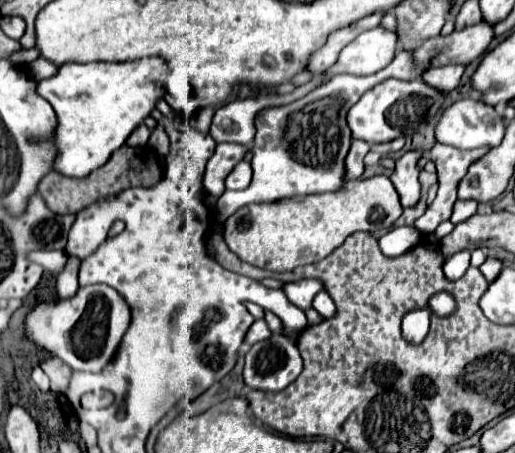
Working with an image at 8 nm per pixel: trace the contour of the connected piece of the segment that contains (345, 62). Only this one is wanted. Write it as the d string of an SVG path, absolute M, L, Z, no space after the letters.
M363 31L355 41L341 51L337 63L327 71L329 77L337 73L371 75L387 67L395 57L397 37L391 31Z

